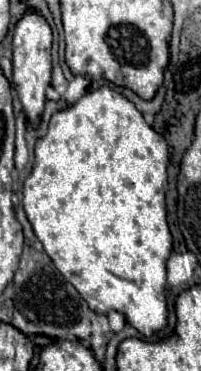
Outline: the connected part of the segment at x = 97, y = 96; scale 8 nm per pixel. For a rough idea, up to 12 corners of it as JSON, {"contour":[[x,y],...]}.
{"contour":[[103,85],[23,205],[97,313],[167,325],[169,147]]}

